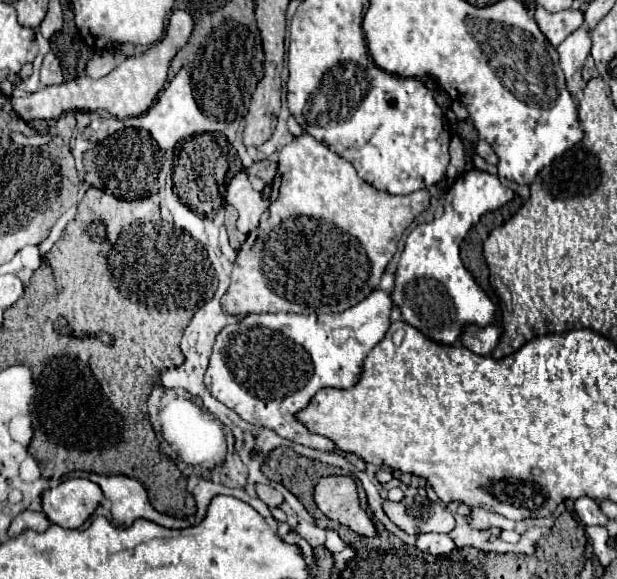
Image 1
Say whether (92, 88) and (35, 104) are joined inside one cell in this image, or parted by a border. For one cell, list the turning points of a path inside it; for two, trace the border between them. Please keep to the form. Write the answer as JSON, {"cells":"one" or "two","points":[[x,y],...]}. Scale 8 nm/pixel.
{"cells":"one","points":[[64,100]]}

